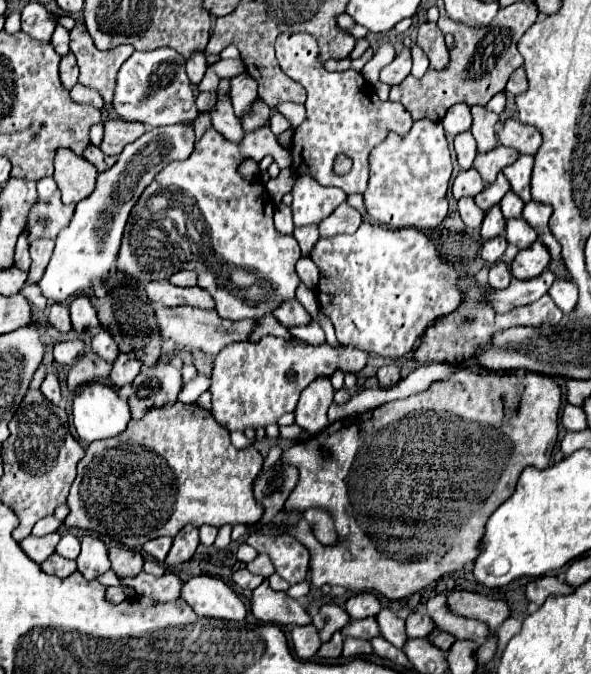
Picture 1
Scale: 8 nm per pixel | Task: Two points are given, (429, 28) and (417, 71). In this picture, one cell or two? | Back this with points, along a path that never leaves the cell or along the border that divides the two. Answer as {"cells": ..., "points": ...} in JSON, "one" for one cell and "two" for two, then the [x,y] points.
{"cells":"two","points":[[412,43],[417,44],[425,52],[425,55],[427,55],[430,61],[430,68]]}

